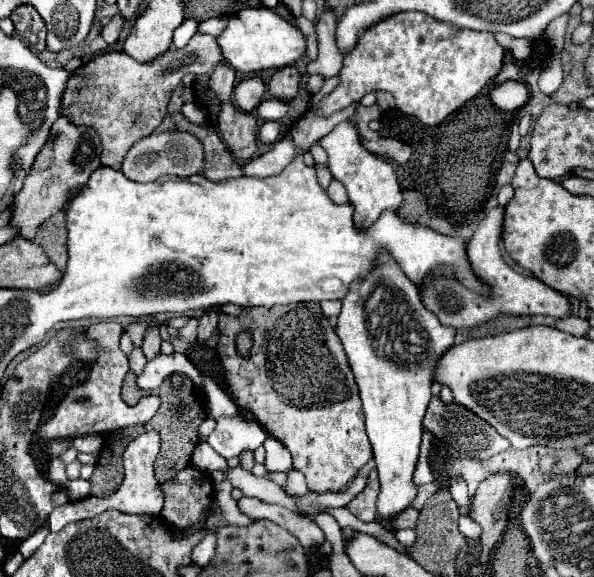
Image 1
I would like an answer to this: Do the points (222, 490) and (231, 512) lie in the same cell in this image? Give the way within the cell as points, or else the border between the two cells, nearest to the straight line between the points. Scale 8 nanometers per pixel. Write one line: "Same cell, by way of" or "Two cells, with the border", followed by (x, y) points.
Same cell, by way of (224, 501)

